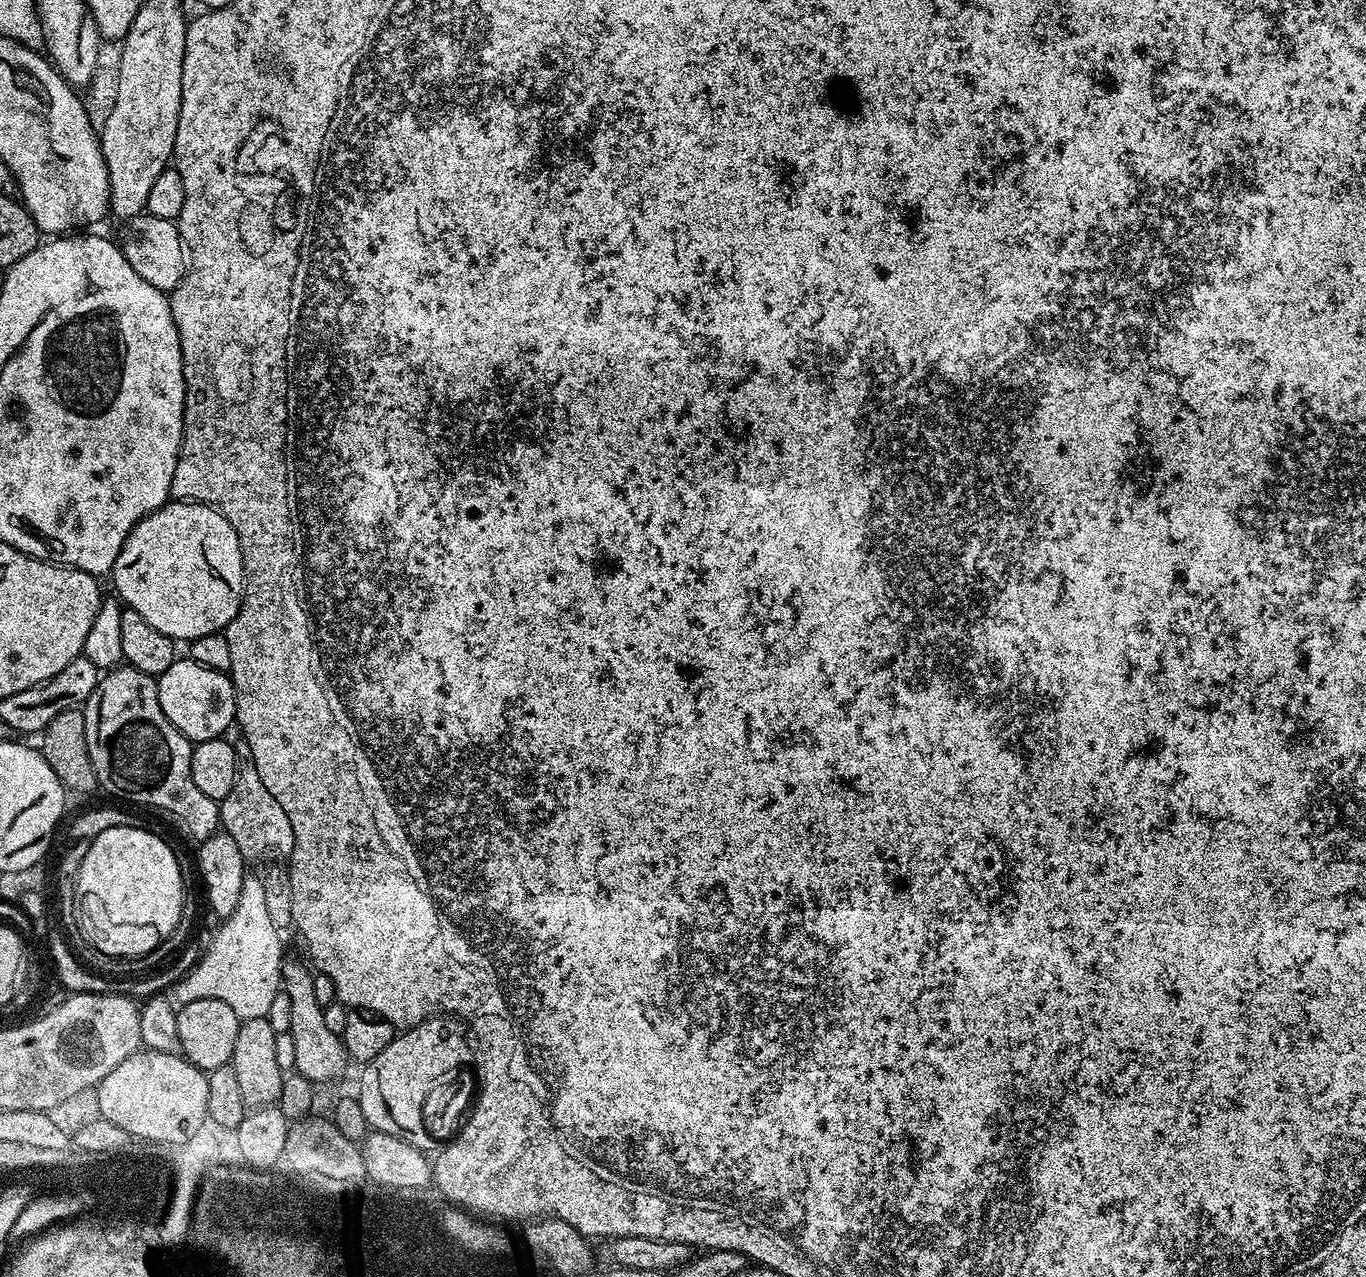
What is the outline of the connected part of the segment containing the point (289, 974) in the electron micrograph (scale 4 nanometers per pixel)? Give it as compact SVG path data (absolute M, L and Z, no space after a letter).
M288 958L280 965L282 991L290 998L290 1026L287 1032L294 1038L295 1071L313 1082L332 1080L343 1070L344 1064L346 1065L344 1042L325 1025L325 1005L320 1004L314 994L313 969L301 960Z

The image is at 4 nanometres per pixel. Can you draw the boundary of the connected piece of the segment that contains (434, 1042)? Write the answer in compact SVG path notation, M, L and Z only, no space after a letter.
M444 1014L431 1016L413 1028L401 1031L398 1039L392 1040L378 1058L363 1065L358 1099L369 1129L402 1138L425 1154L437 1151L432 1140L424 1136L424 1128L420 1128L420 1100L424 1100L428 1088L440 1084L460 1060L470 1060L469 1049L463 1048L463 1038L452 1034L444 1029Z

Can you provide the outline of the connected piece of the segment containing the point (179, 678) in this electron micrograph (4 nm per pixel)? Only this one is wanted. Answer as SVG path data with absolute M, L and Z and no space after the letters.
M177 658L170 666L170 670L166 670L160 675L156 685L158 686L158 702L162 702L162 710L166 714L166 718L170 718L172 725L187 740L196 744L201 744L207 740L219 740L227 733L224 731L228 727L230 729L233 727L236 719L236 691L232 685L232 678L229 673L210 670L190 658Z

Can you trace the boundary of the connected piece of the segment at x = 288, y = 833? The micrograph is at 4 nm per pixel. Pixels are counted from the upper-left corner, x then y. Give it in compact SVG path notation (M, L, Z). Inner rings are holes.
M240 738L235 741L235 745L238 770L234 790L230 790L230 794L226 794L226 798L219 801L220 828L228 832L234 842L238 842L238 850L243 854L245 861L283 861L291 857L294 846L294 830L290 830L290 818L286 818L282 806L274 802L270 790L262 786L262 778L258 778L258 770L252 761L248 743Z

